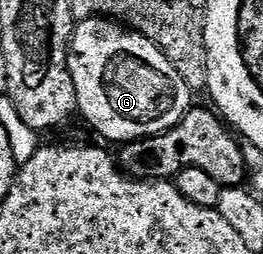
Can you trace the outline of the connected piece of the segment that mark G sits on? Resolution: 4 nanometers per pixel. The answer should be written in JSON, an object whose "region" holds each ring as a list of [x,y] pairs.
{"region":[[[95,18],[81,21],[75,27],[68,45],[70,57],[70,77],[76,86],[78,112],[106,140],[133,142],[144,140],[147,136],[158,136],[167,132],[182,121],[184,114],[190,111],[190,84],[168,62],[168,58],[148,38],[139,32],[116,26],[110,18]]]}

